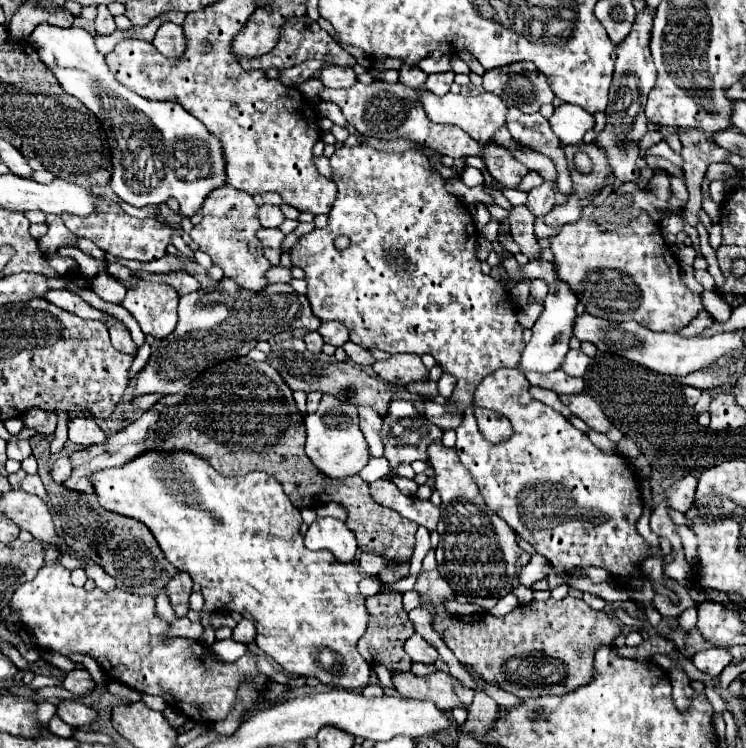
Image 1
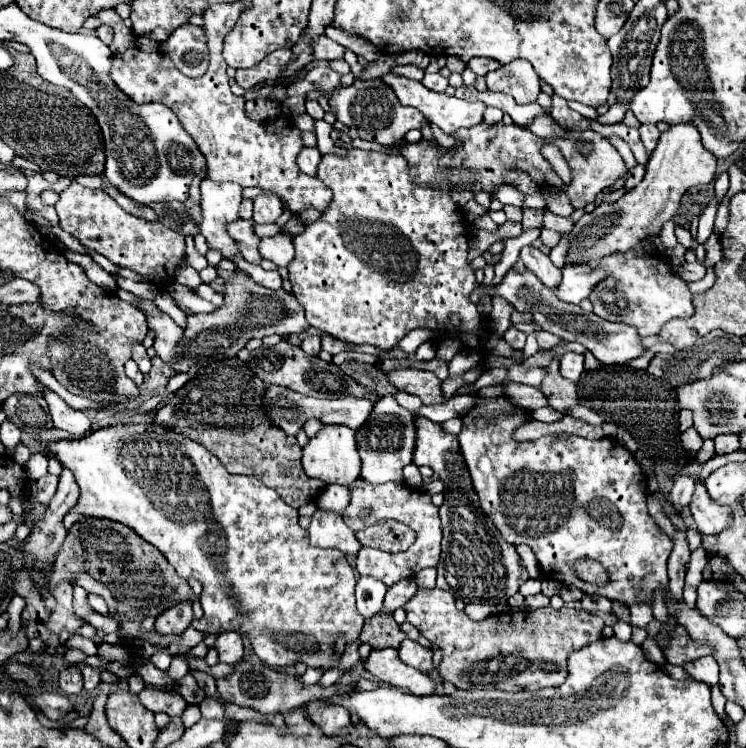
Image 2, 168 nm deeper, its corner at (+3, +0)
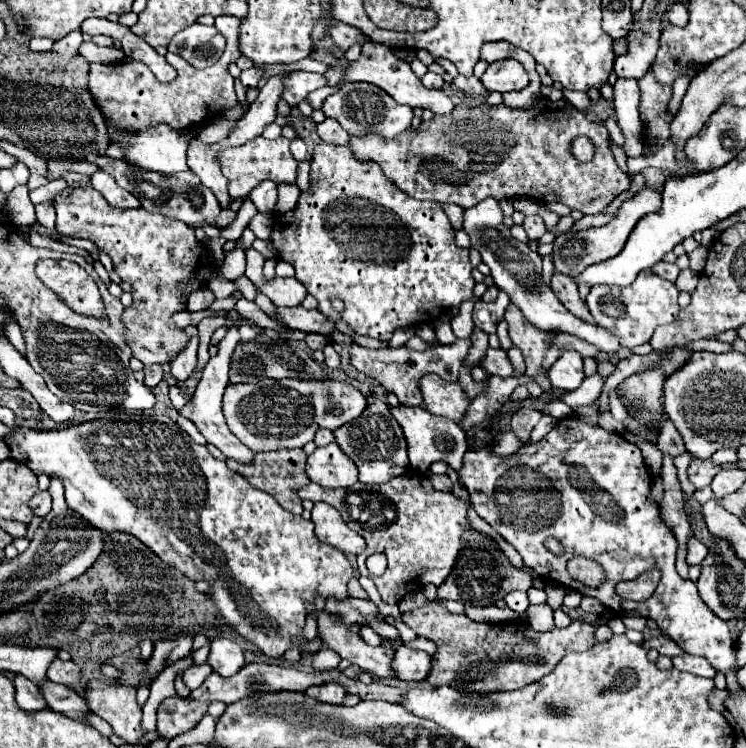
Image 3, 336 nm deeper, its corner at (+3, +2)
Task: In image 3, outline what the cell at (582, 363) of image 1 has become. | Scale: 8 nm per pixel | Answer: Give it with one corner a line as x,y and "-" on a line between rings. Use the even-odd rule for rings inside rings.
567,351
561,359
549,369
549,381
555,389
573,391
585,379
583,375
583,357
577,351

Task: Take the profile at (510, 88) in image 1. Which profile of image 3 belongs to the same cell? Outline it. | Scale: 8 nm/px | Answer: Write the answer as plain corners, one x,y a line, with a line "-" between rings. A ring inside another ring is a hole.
501,59
493,61
487,71
479,79
483,87
493,93
507,93
507,91
521,91
529,85
529,77
523,69
523,65
517,59

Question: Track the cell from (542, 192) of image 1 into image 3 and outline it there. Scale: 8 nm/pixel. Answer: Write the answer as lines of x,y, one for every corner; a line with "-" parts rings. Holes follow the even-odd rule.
529,215
529,217
525,217
523,227
525,227
525,231
527,231
527,235
529,235
531,241
539,241
541,235
547,231
547,229
545,229
545,223
543,223
543,219
541,219
539,215

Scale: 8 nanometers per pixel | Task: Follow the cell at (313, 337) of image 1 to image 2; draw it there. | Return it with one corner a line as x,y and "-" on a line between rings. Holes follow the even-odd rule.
307,335
307,337
303,339
303,343
301,343
301,349
303,349
305,353
309,353
309,355
319,355
319,351
321,351
321,341
319,341
319,337
317,337
317,335

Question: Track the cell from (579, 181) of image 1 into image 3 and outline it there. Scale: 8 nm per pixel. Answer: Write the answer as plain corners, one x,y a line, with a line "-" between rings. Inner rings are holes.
601,97
599,101
591,101
585,111
573,107
567,99
547,101
537,99
531,107
511,109
503,105
489,105
477,99
463,99
449,115
433,115
431,121
421,123
417,129
403,131
395,139
383,139
381,135
363,135
349,137
349,149
357,161
373,161
381,165
387,179
391,179
401,191
421,201
437,201
437,203
453,203
463,209
477,205
485,197
513,199
513,197
531,197
543,203
565,203
571,209
581,213
605,213
607,205
623,191
629,189
631,177
627,177
615,163
613,153
609,149
609,133
607,127
595,123
593,117
609,119
617,117
611,101
-
585,135
595,145
595,155
591,161
581,163
571,153
571,143
575,137

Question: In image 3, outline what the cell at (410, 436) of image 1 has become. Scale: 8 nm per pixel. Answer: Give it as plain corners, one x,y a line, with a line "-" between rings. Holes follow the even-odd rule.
383,401
371,403
353,423
345,423
335,431
337,445
357,465
361,483
387,483
389,479
403,475
409,469
407,443
401,427
389,413
389,405

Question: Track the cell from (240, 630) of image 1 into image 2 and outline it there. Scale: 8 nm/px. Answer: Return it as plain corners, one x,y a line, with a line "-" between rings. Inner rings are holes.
225,631
217,637
215,647
221,663
237,663
243,657
243,635
239,631

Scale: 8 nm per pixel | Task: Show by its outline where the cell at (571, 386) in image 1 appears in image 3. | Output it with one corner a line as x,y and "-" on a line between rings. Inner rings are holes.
487,349
485,357
479,361
479,367
483,367
487,371
487,375
499,375
499,377
513,375
513,367
503,349

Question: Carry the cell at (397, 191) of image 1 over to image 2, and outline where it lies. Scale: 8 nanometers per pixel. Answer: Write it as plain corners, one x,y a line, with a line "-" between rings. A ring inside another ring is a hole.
347,149
345,157
323,155
317,177
333,191
333,201
319,221
307,225
303,233
293,237
295,257
287,265
293,293
305,309
307,323
349,343
367,343
383,351
393,349
417,327
429,329
433,331
435,345
457,339
461,345
479,351
479,369
485,373
489,369
489,359
497,357
489,351
489,337
485,337
493,333
483,323
477,305
469,299
471,291
477,287
475,271
467,263
469,233
451,195
427,185
415,185
403,155
363,149
-
451,315
459,317
459,325
451,323

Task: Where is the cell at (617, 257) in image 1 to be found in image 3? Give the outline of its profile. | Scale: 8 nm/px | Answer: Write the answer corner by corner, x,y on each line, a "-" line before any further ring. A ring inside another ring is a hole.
649,269
641,271
641,275
629,285
629,287
613,287
613,285
595,285
587,295
587,305
595,321
613,333
619,335
621,347
637,347
643,343
649,343
651,335
659,325
673,323
679,313
677,305
679,291
675,285
663,277
653,275

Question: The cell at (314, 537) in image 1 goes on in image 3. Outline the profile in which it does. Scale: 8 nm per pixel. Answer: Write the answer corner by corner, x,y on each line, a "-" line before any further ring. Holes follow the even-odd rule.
315,503
313,523
319,541
337,547
343,553
359,555
365,549
365,539
357,535
353,529
349,529
349,525
343,521
341,513
335,507
325,503

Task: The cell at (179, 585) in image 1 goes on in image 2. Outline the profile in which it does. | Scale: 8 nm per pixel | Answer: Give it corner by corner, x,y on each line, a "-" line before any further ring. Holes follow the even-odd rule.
181,601
177,605
173,605
171,609
163,611
157,617
155,629
161,635
171,635
171,633
183,633
187,629
187,625
191,625
193,619
193,611
191,611
191,603
189,601

